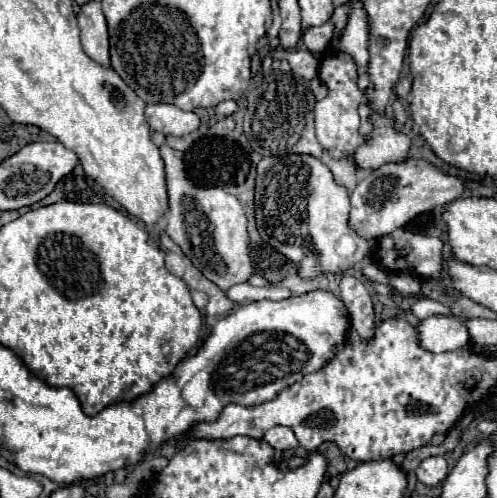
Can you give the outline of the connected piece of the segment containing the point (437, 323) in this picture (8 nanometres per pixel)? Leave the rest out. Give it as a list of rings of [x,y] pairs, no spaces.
[[[432,315],[418,325],[418,335],[422,347],[434,353],[454,351],[470,343],[470,333],[466,327],[466,315]]]

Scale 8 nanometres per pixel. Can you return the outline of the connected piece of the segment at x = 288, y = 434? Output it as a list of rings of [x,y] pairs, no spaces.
[[[272,427],[264,433],[264,439],[274,449],[294,449],[294,447],[298,447],[298,441],[296,441],[294,431],[290,427]]]

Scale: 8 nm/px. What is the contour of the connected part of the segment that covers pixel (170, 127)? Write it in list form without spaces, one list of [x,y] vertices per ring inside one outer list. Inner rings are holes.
[[[148,105],[146,121],[154,131],[164,135],[188,135],[200,127],[200,119],[196,113],[182,111],[174,105]]]

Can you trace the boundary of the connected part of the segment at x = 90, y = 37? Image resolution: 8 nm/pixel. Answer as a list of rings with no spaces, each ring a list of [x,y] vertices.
[[[88,1],[80,5],[78,27],[82,33],[82,47],[98,63],[110,65],[110,47],[108,47],[108,27],[102,15],[98,1]]]

